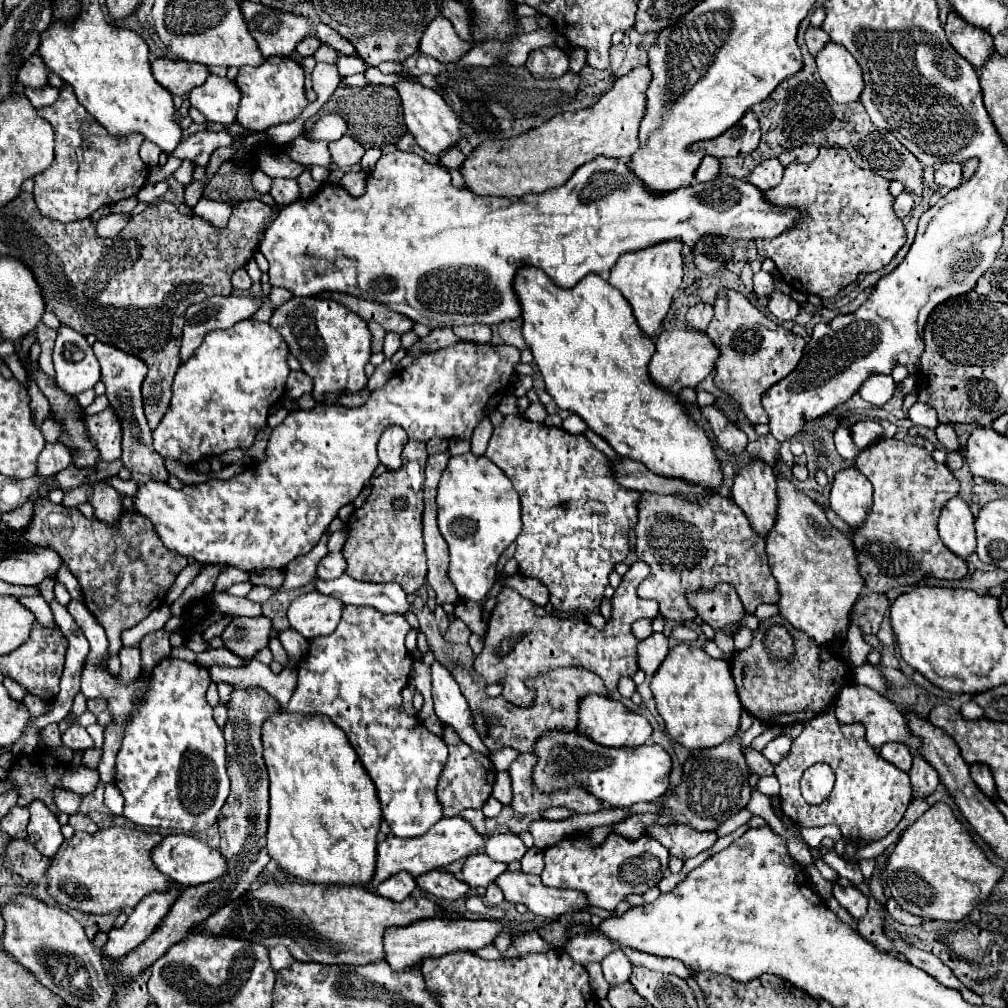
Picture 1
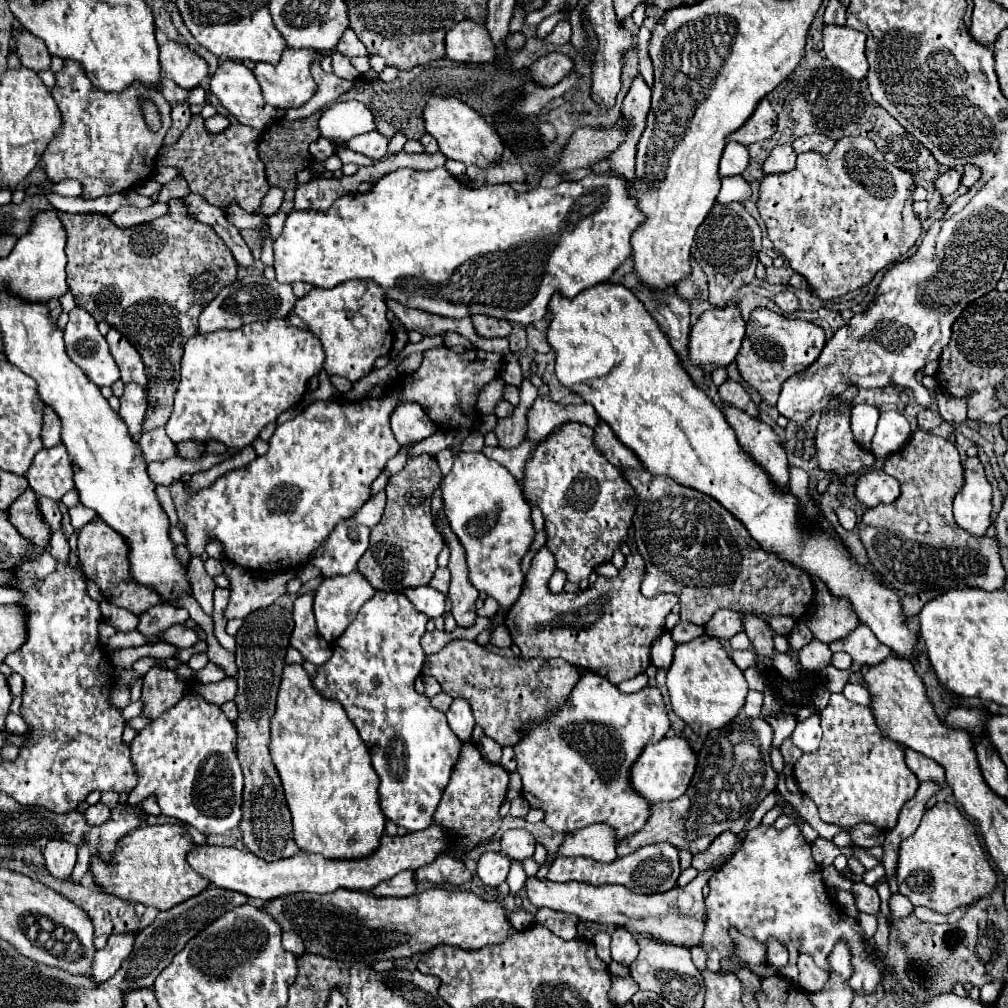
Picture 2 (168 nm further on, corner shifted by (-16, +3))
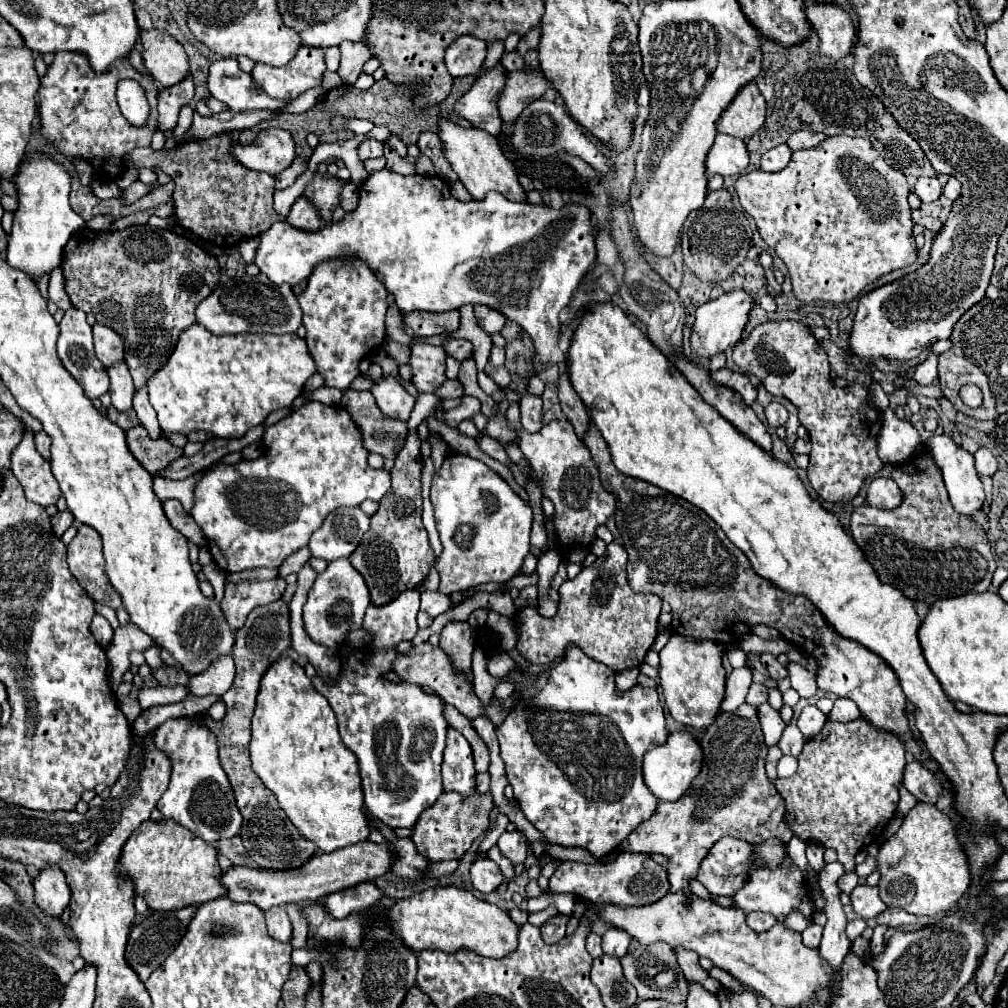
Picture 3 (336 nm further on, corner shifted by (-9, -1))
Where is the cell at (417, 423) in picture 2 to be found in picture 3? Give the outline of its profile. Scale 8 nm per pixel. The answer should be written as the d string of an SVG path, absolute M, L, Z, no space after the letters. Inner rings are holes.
M383 376L371 386L371 394L377 400L377 406L393 420L407 420L415 398L403 388L399 378L395 376Z

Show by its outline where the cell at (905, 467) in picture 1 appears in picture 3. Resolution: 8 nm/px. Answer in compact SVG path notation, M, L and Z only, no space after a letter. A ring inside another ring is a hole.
M921 452L909 462L897 466L893 472L893 480L903 490L901 506L893 510L883 510L883 508L863 504L855 508L855 512L851 514L851 534L857 546L863 550L865 558L879 574L879 578L885 584L899 588L911 600L927 602L927 604L933 604L941 598L963 596L969 592L985 592L991 586L991 578L997 568L995 558L991 554L989 540L983 528L971 516L957 514L953 510L941 478L941 470L937 470L933 458L929 458L929 452Z

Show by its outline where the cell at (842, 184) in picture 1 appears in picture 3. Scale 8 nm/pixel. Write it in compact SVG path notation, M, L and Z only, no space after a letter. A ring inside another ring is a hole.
M831 136L825 138L823 142L819 142L813 148L805 148L805 150L797 150L793 152L789 164L779 170L779 172L763 172L763 170L755 170L755 172L747 172L741 174L735 182L735 192L739 196L739 204L745 208L745 212L749 212L757 224L757 230L761 234L761 238L765 240L767 246L771 246L777 256L785 262L785 266L789 268L789 276L791 276L791 284L793 284L793 294L801 300L801 302L813 302L813 300L821 300L821 302L851 302L853 298L859 296L859 292L875 282L877 278L897 270L897 268L907 268L909 264L913 264L917 260L917 246L915 246L915 238L913 238L913 220L911 220L911 208L907 204L907 196L911 192L907 178L893 170L883 158L881 154L871 146L869 140L865 138L851 138L851 136Z

